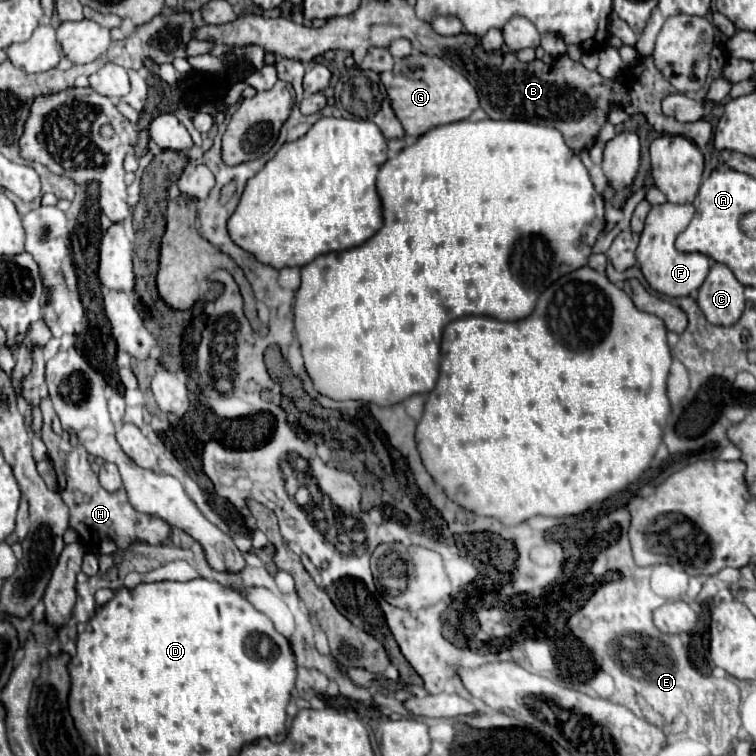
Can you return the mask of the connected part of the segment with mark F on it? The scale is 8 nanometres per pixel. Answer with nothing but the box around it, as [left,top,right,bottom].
[637,203,711,297]

